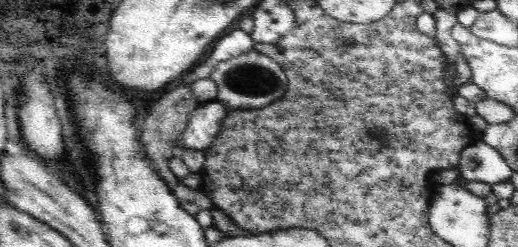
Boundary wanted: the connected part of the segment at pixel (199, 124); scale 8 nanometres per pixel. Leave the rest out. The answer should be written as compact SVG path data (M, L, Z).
M217 99L200 103L191 113L189 123L180 136L183 147L177 153L185 149L208 148L219 133L227 110L228 107Z

